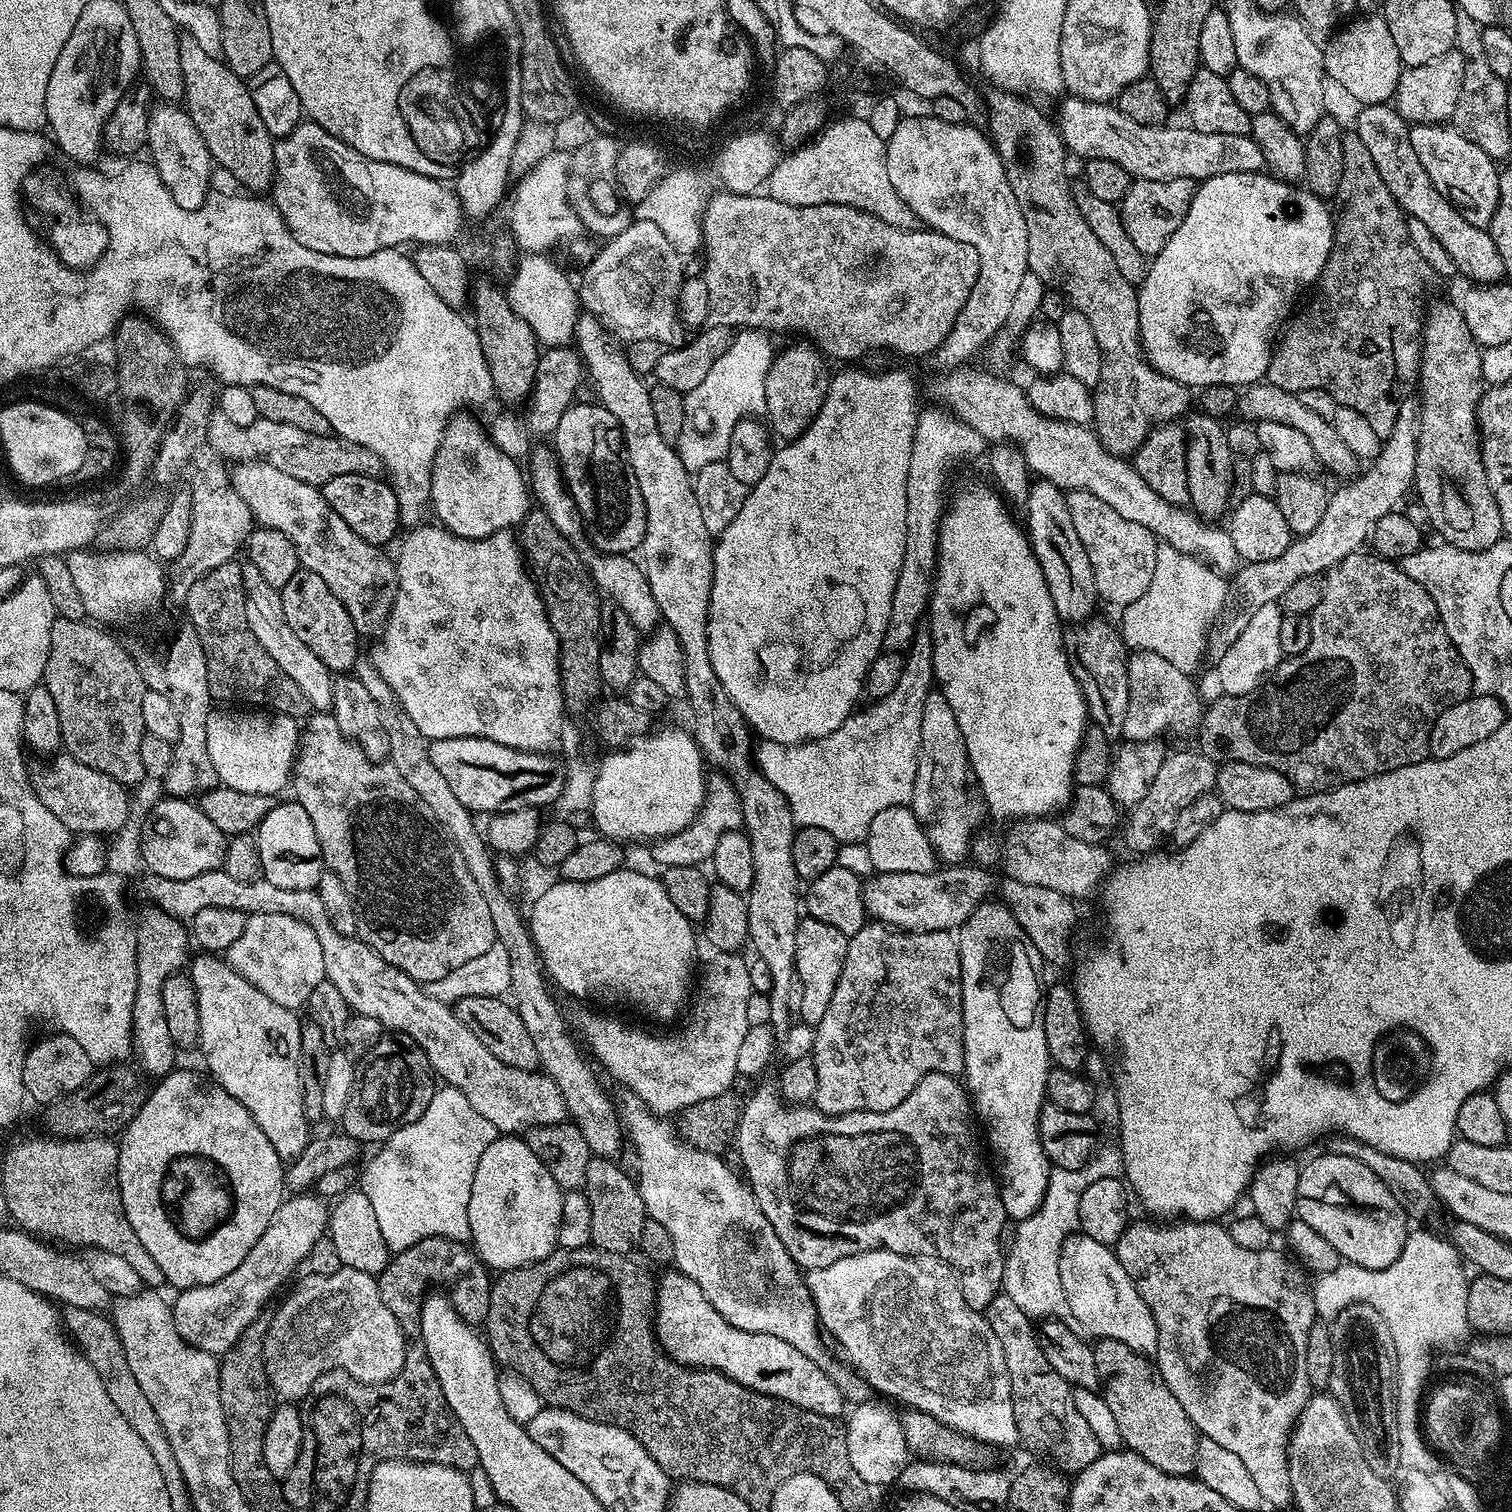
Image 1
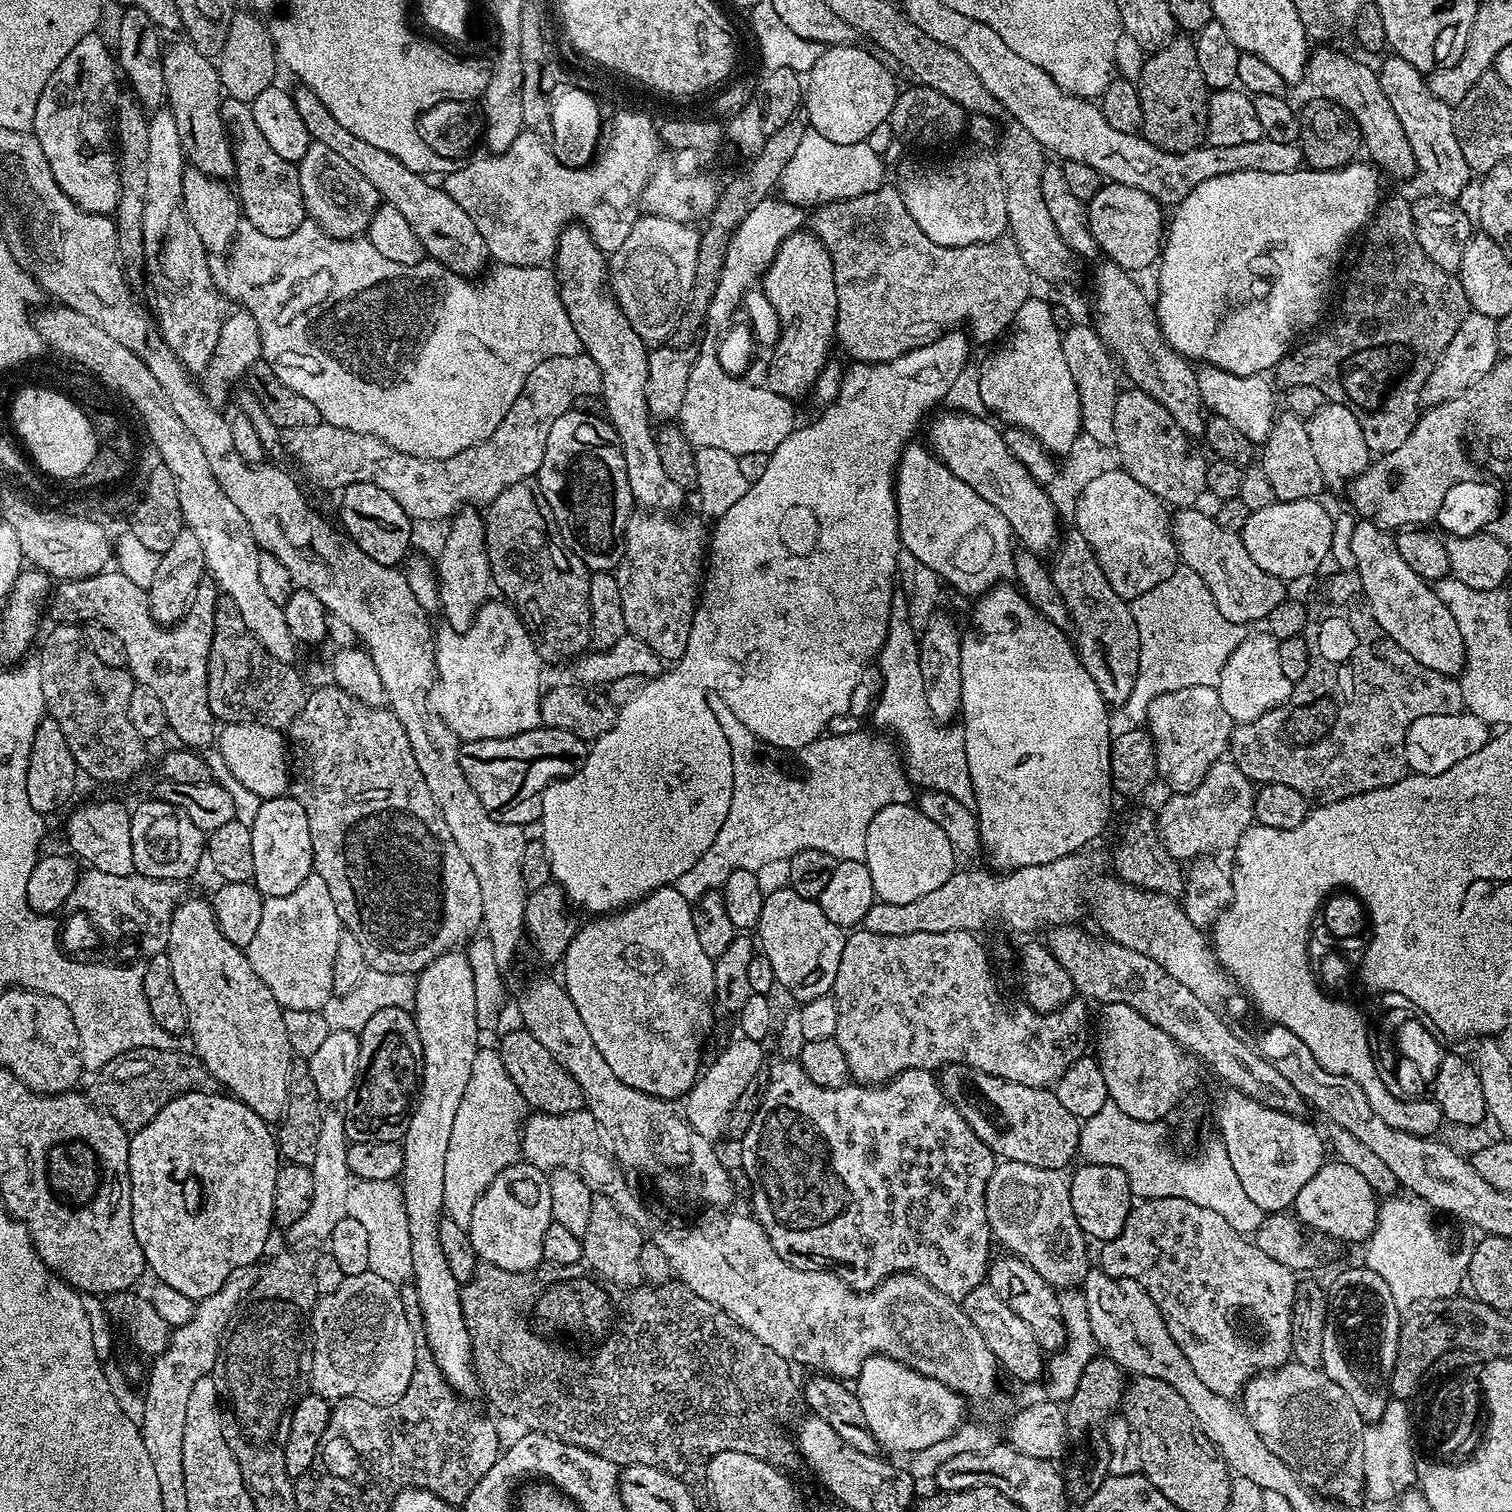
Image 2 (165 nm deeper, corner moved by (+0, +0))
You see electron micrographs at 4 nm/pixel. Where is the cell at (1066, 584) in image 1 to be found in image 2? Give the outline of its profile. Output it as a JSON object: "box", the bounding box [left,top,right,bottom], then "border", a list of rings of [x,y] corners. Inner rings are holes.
{"box":[930,410,1062,554],"border":[[[948,410],[945,413],[945,416],[938,417],[932,424],[930,448],[936,459],[941,460],[948,467],[954,478],[962,478],[966,486],[982,494],[982,498],[986,498],[986,502],[990,502],[990,506],[994,506],[994,510],[998,510],[998,514],[1002,514],[1002,518],[1010,522],[1015,539],[1019,543],[1021,540],[1024,543],[1021,545],[1027,551],[1037,554],[1051,553],[1058,543],[1062,527],[1060,528],[1059,522],[1056,521],[1056,504],[1048,497],[1049,489],[1038,483],[1030,474],[1030,470],[1026,470],[1026,466],[1018,462],[1018,458],[1014,458],[1014,454],[1006,446],[1003,431],[999,427],[996,429],[997,425],[991,419],[988,421],[984,420],[983,415],[970,416],[966,412],[955,410]]]}

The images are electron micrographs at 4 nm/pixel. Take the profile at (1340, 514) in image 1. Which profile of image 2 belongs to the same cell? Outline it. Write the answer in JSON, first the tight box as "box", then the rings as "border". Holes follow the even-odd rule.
{"box":[1420,311,1499,406],"border":[[[1469,311],[1462,326],[1458,326],[1454,338],[1450,338],[1450,346],[1446,346],[1444,353],[1436,359],[1430,378],[1426,378],[1426,386],[1422,386],[1420,391],[1421,405],[1431,406],[1456,398],[1458,394],[1462,394],[1462,390],[1466,390],[1466,386],[1470,386],[1475,380],[1482,378],[1486,370],[1493,368],[1499,356],[1496,321],[1486,314]]]}

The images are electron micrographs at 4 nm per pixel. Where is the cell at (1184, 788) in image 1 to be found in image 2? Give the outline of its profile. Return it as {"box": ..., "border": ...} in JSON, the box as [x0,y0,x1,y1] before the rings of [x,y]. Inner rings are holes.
{"box":[1156,758,1256,862],"border":[[[1221,758],[1209,766],[1201,784],[1190,793],[1169,795],[1169,800],[1158,808],[1156,832],[1160,844],[1169,855],[1179,862],[1204,858],[1212,851],[1224,852],[1235,849],[1247,828],[1252,827],[1256,788],[1253,781],[1238,770],[1231,759]]]}

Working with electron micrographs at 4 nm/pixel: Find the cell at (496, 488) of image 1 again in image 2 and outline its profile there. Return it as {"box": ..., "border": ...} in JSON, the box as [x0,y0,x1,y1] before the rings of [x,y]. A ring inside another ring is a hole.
{"box":[436,508,492,632],"border":[[[464,508],[451,517],[450,534],[442,552],[436,557],[436,576],[439,582],[439,598],[441,615],[445,616],[447,627],[455,632],[465,632],[472,625],[476,612],[490,596],[492,588],[491,572],[489,570],[489,554],[485,550],[485,526],[483,517],[472,508]]]}

